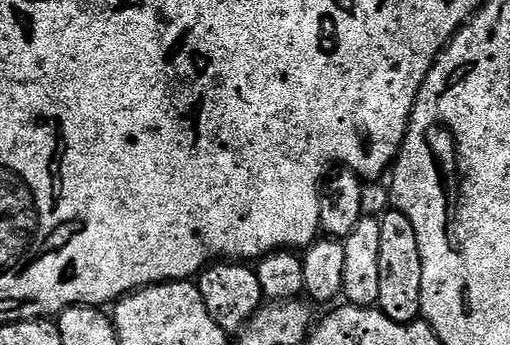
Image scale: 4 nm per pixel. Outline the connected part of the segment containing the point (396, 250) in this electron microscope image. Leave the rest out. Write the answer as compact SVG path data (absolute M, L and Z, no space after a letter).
M389 209L385 215L381 214L379 221L382 229L382 253L378 257L378 265L382 268L379 310L383 311L386 317L390 317L390 321L415 323L421 318L422 257L414 225L410 225L410 217L395 209Z

